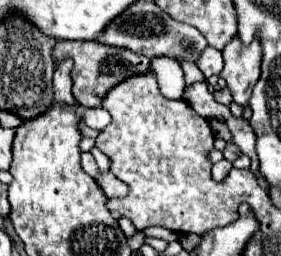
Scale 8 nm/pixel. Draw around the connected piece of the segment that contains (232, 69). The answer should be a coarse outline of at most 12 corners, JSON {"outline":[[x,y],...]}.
{"outline":[[258,40],[224,50],[226,80],[234,100],[250,100],[260,76]]}

